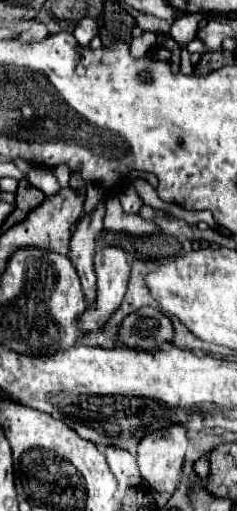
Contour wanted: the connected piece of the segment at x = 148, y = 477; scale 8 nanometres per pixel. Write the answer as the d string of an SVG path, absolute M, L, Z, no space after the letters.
M180 424L162 428L162 430L148 434L140 440L140 444L138 444L138 468L140 468L142 480L152 488L152 492L172 494L176 490L176 482L178 482L178 476L182 472L186 448L188 448L188 430Z

